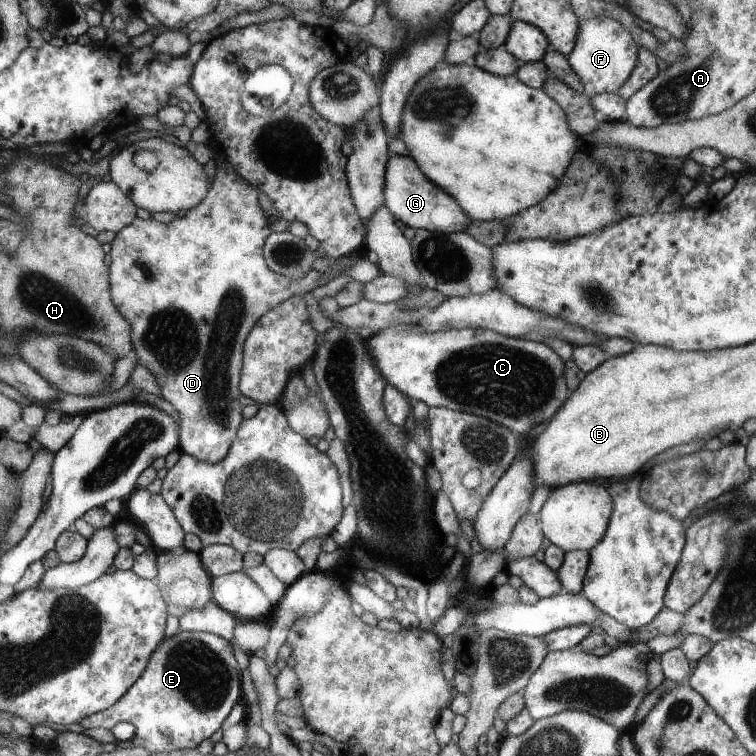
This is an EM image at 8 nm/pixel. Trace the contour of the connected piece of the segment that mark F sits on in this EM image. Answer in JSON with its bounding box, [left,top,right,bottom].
[567,17,639,96]

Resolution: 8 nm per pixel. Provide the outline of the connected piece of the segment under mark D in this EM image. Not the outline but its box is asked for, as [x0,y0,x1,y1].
[109,138,331,463]

